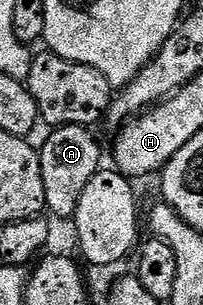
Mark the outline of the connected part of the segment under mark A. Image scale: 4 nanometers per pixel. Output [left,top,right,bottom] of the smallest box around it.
[39,126,101,217]

